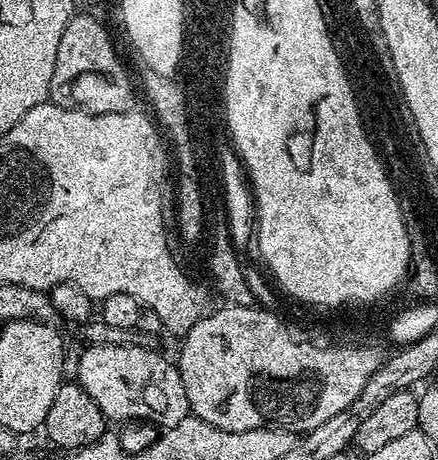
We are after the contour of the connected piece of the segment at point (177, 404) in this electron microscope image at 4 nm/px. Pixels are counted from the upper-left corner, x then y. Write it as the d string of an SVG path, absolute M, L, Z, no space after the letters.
M94 345L83 347L82 357L78 360L78 383L92 396L92 402L100 406L107 421L114 420L151 420L165 430L176 426L181 420L191 415L188 394L184 394L184 382L180 378L177 367L170 364L151 348L138 348L136 345Z

